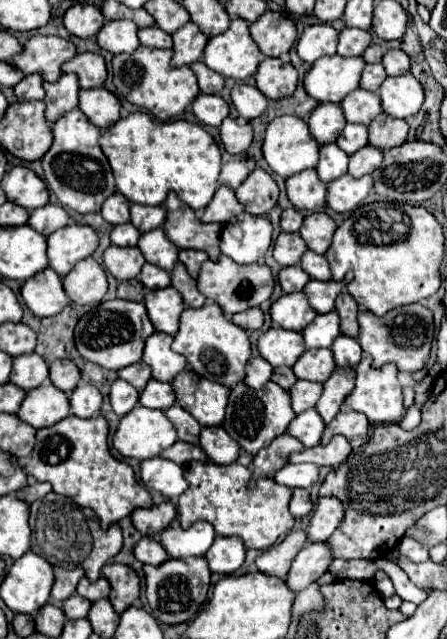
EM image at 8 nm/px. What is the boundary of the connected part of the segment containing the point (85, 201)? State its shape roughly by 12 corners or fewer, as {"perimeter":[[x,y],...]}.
{"perimeter":[[77,108],[41,164],[59,202],[99,212],[115,192],[99,128]]}

